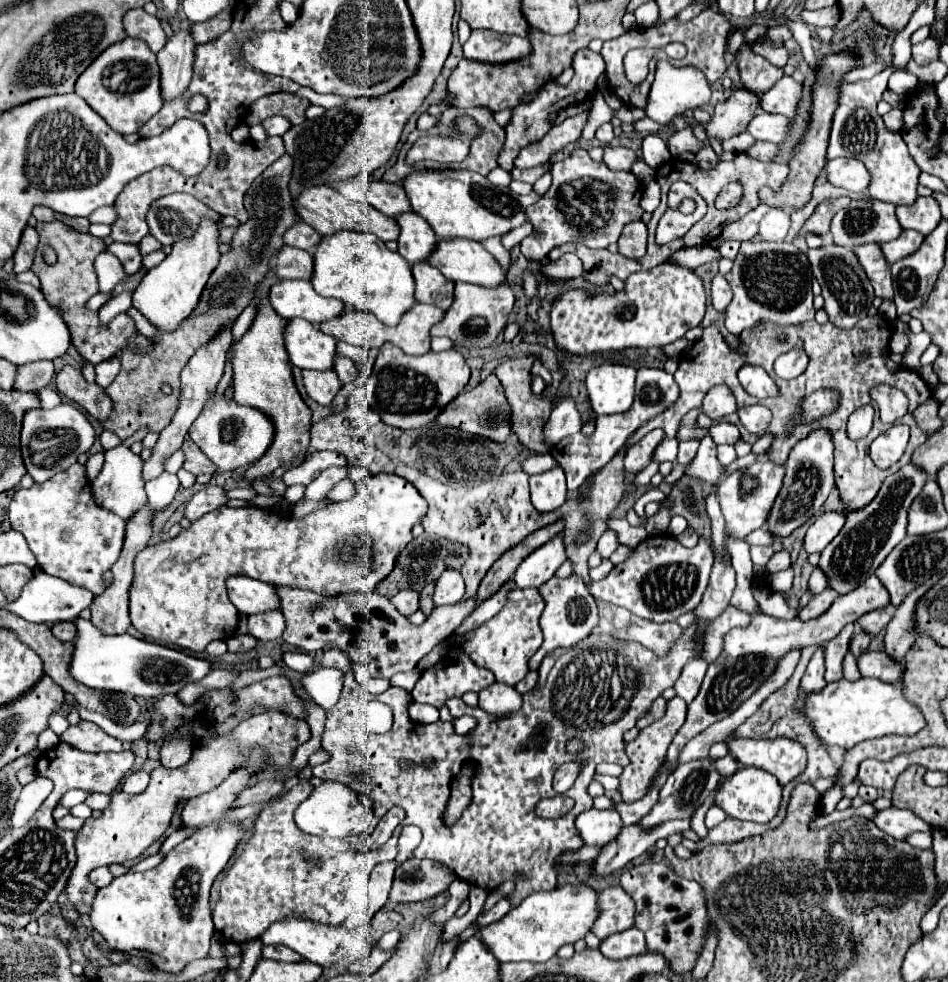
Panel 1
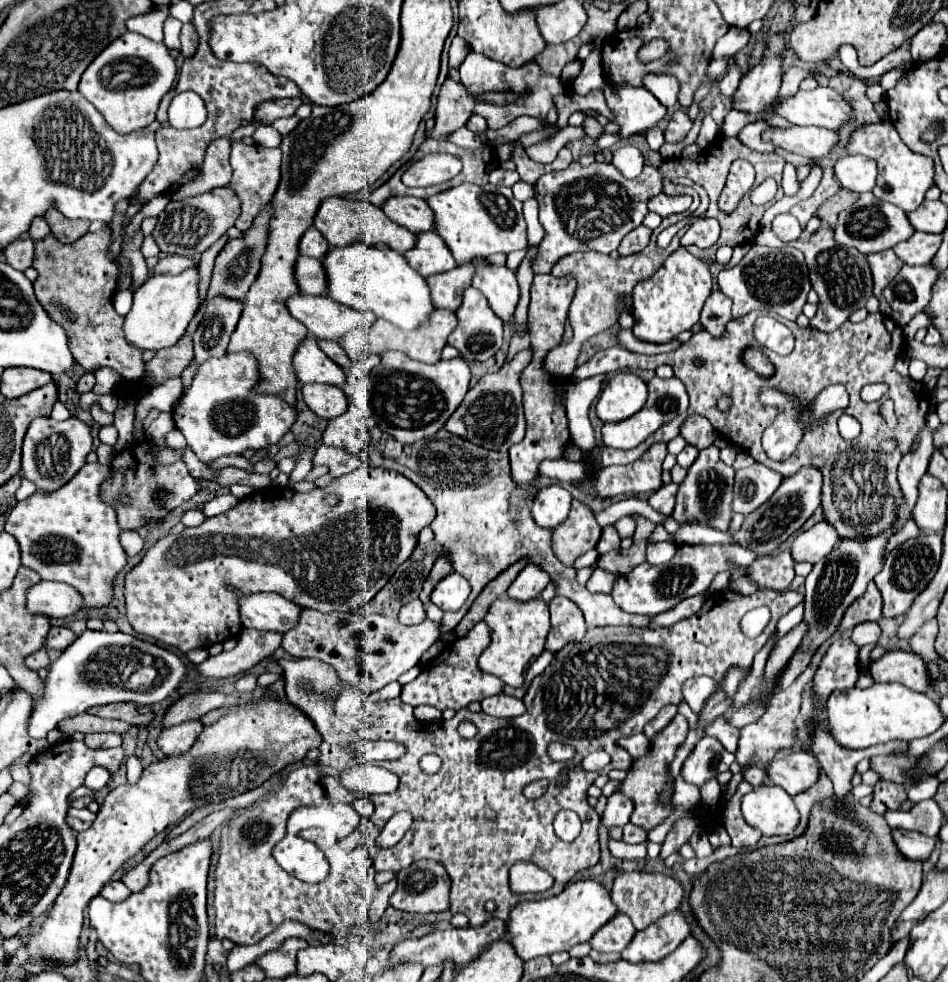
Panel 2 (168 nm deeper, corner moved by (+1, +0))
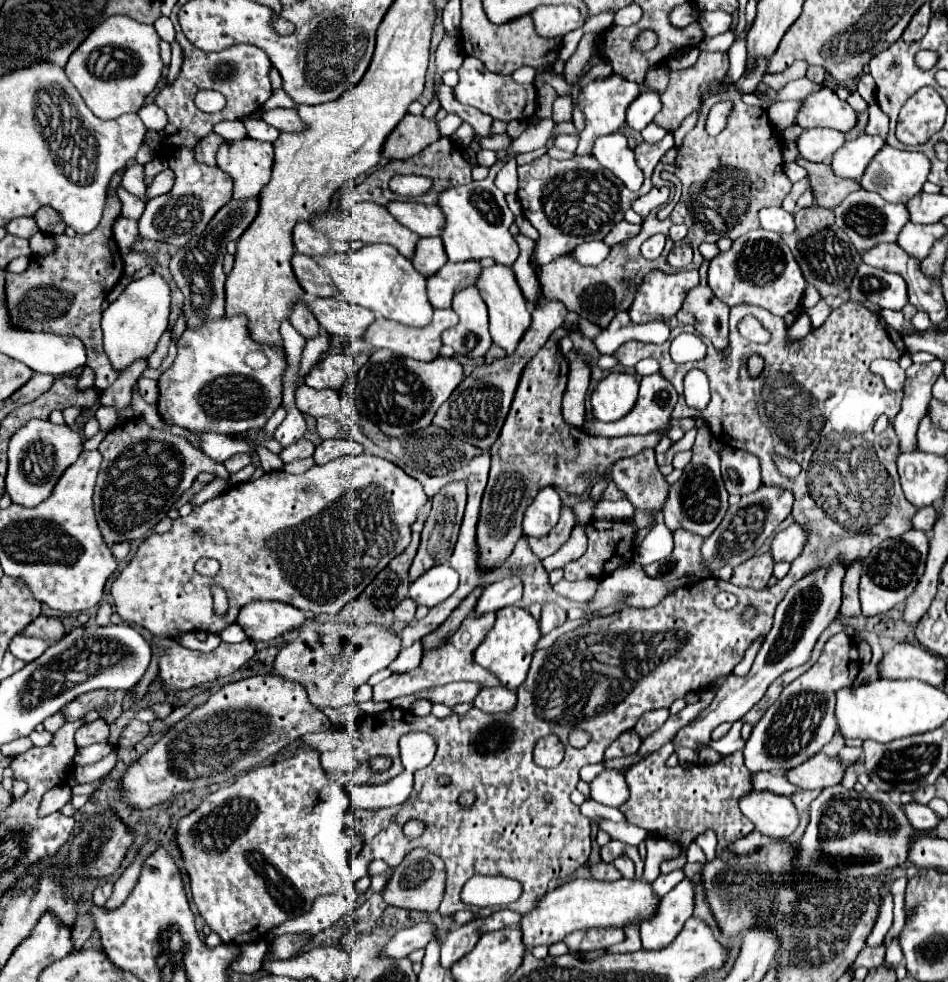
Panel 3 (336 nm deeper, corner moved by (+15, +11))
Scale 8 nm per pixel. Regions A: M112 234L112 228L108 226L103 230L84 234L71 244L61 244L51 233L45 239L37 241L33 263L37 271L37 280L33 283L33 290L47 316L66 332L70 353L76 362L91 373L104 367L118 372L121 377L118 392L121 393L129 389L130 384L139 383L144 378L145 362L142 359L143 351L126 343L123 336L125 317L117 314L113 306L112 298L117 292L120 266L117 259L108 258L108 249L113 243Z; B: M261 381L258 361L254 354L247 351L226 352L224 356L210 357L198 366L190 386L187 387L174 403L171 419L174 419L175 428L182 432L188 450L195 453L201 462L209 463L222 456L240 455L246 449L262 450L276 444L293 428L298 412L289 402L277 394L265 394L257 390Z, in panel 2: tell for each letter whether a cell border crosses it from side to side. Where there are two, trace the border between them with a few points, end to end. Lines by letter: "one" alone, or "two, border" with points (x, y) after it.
A: one
B: one

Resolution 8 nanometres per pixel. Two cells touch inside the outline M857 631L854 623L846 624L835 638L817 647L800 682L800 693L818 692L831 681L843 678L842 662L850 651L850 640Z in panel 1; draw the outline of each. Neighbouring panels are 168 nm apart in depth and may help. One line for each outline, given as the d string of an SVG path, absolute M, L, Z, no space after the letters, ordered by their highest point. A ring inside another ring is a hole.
M854 623L846 624L835 638L825 645L825 681L841 680L843 678L842 662L845 654L850 651L850 640L857 631Z
M825 645L817 647L813 653L810 662L807 665L807 671L800 682L800 693L818 692L828 683L825 681Z

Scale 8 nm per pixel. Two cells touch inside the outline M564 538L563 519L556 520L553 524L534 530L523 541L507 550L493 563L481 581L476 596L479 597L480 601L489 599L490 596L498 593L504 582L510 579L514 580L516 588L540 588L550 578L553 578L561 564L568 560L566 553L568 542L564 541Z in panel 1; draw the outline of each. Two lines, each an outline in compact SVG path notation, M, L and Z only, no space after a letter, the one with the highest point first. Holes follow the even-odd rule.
M563 519L556 520L553 524L534 530L523 541L503 553L489 568L481 581L476 594L479 600L489 599L490 596L498 593L502 584L512 579L514 572L517 571L519 564L521 564L523 559L526 559L526 556L529 556L536 548L554 538L561 531L564 531Z
M564 531L559 532L523 559L512 576L516 588L540 588L553 578L561 564L568 560L568 542L564 541L564 538Z

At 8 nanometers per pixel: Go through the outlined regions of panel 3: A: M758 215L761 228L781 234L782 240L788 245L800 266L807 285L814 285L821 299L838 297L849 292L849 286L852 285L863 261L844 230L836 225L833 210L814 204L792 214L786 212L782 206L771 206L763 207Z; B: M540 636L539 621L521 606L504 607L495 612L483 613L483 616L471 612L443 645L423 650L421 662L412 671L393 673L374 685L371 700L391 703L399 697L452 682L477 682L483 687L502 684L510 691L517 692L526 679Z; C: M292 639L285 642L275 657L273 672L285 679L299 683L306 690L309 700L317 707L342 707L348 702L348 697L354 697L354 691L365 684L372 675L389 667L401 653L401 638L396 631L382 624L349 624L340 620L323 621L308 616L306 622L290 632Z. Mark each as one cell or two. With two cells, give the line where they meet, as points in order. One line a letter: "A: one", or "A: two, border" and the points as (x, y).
A: two, border (793, 214), (794, 229), (791, 233), (781, 234)
B: two, border (495, 612), (495, 621), (473, 650), (472, 655), (499, 683)
C: one

